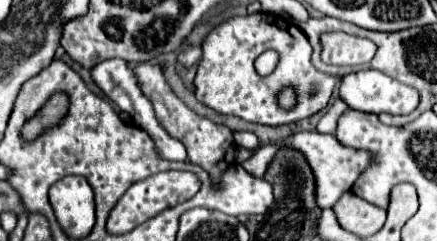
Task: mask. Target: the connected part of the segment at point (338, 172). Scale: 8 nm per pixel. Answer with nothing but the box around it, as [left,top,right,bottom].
[288,132,370,208]

